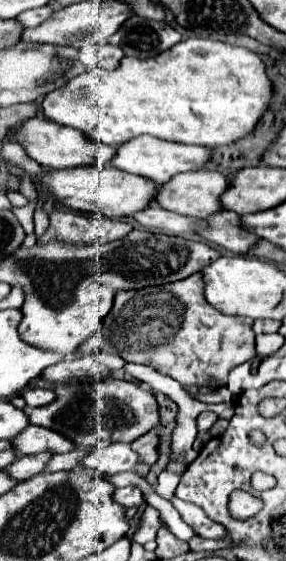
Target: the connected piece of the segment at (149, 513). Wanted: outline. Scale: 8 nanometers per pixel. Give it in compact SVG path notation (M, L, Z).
M148 505L141 517L142 526L134 534L132 542L144 545L150 540L155 540L158 528L161 526L159 517L160 512L154 507Z

